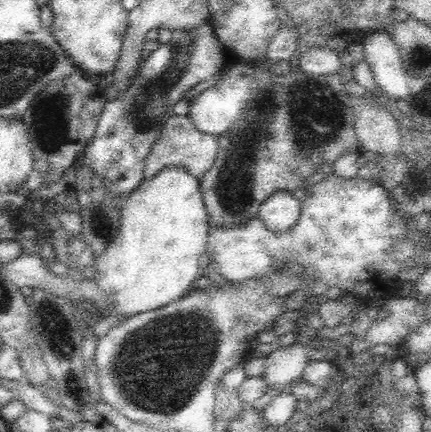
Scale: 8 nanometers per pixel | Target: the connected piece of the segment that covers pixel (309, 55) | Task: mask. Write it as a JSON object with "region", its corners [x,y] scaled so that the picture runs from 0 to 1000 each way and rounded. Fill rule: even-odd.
{"region":[[[705,109],[691,150],[712,174],[770,174],[791,169],[800,153],[794,123],[759,109]]]}

